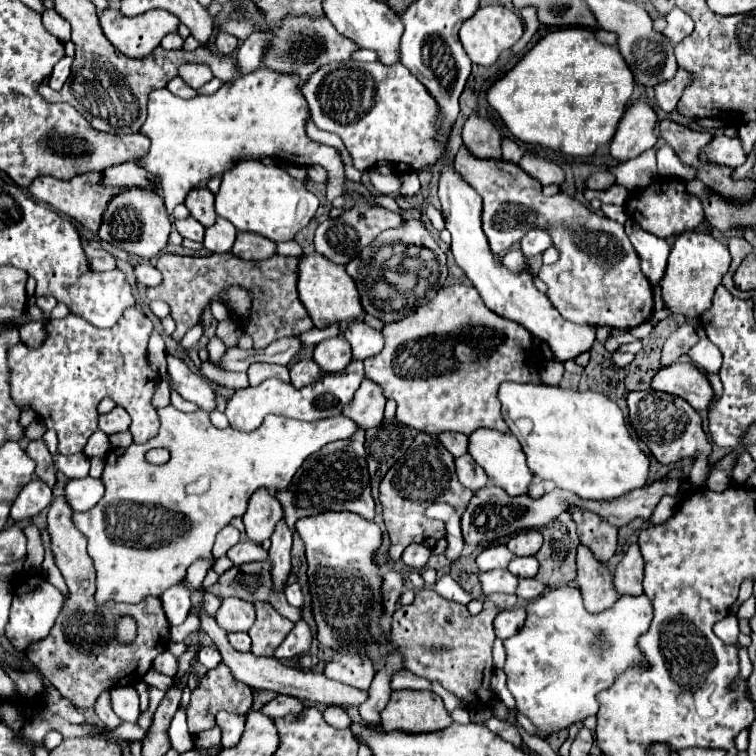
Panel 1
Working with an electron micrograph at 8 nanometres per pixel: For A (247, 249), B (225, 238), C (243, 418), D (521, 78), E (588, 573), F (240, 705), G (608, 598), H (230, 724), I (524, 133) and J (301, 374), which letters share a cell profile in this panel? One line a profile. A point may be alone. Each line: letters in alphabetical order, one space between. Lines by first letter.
A
B
C
D I
E G
F
H
J

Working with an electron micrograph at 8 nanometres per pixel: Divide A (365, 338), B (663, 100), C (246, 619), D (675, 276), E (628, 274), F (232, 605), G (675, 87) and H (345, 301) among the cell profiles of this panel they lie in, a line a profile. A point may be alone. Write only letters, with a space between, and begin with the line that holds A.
A
B G
C F
D
E
H

